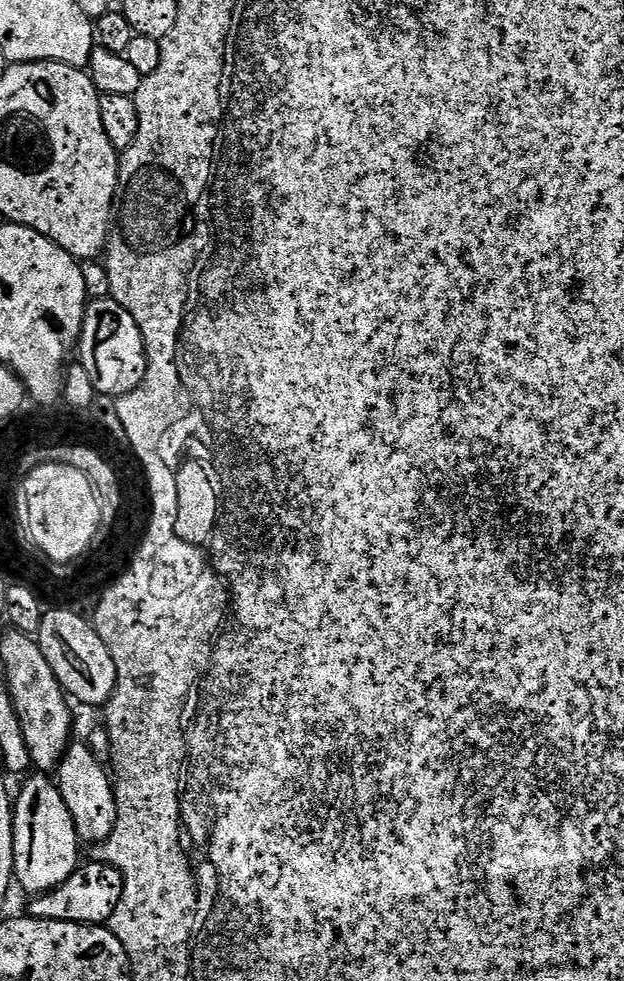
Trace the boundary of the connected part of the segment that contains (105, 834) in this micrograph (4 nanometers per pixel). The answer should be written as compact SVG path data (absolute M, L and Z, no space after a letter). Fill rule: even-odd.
M73 743L65 757L60 761L58 769L58 787L70 814L74 818L76 832L81 841L88 840L93 846L99 846L108 840L116 828L118 801L114 780L108 777L104 764L99 755L93 752L87 743Z

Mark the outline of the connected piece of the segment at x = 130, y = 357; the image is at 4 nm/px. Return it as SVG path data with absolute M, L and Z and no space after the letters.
M111 298L92 300L84 317L84 326L87 335L92 335L90 369L97 393L101 397L119 398L142 388L148 377L148 348L132 315Z

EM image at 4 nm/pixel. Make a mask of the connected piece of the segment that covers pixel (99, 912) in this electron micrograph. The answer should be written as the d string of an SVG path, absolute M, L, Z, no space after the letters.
M86 864L77 867L75 874L66 878L66 882L58 885L52 892L37 895L33 899L36 901L26 908L27 915L33 920L65 920L75 924L107 925L114 910L118 910L118 902L122 902L124 875L109 864Z

